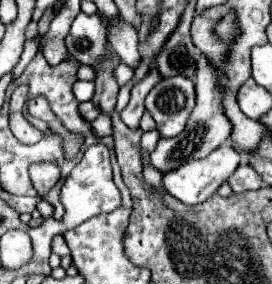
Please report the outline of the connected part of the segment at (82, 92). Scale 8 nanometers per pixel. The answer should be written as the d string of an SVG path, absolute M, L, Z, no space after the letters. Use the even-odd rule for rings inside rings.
M77 80L77 84L73 84L73 96L75 96L79 102L91 100L91 96L93 96L93 84L91 84L91 82L81 82L81 80Z

